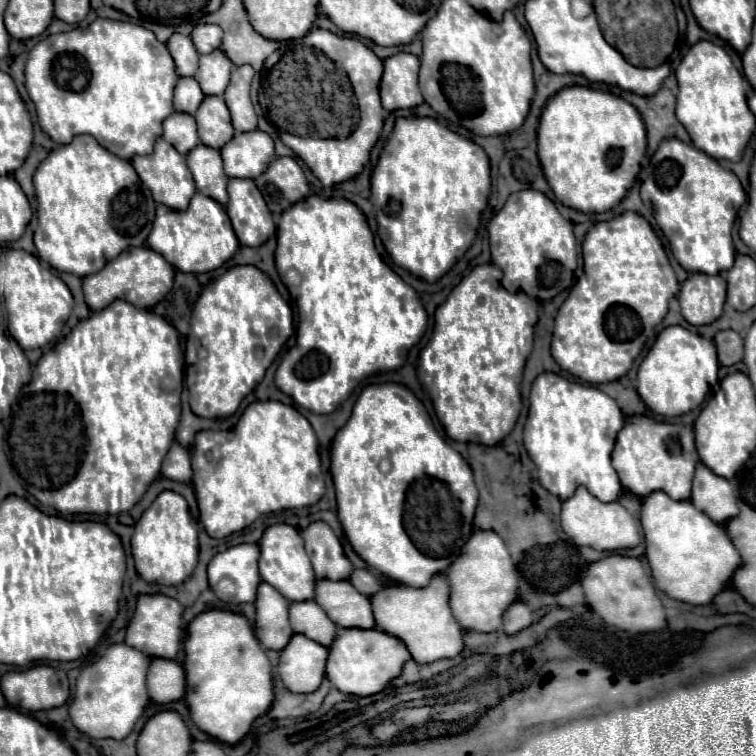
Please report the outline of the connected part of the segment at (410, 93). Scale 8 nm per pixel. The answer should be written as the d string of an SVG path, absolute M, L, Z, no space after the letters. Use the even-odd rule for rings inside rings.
M399 52L383 60L385 72L381 78L381 102L387 112L399 108L415 108L423 104L417 86L419 58L411 52Z

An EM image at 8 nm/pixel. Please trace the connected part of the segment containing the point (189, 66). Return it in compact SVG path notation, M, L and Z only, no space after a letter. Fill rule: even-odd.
M173 34L167 40L167 48L175 60L177 74L179 76L193 76L197 72L197 62L199 62L199 52L191 44L189 36L183 34Z

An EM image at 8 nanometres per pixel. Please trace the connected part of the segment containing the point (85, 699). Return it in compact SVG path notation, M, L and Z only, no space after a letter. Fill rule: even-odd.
M111 644L107 652L91 666L87 666L77 682L75 692L69 706L69 716L73 726L91 736L91 738L113 738L123 740L131 734L135 722L143 714L145 706L149 704L149 694L145 686L147 664L151 662L149 656L143 652L123 644Z

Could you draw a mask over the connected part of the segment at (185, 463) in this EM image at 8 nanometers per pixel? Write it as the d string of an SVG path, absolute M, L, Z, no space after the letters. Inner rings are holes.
M173 442L163 460L161 474L165 478L177 480L177 482L191 482L193 470L191 470L191 456L189 456L187 448L183 448L179 442Z

